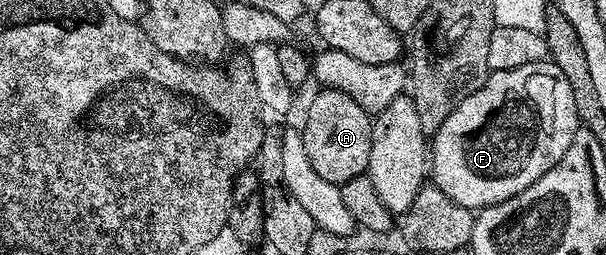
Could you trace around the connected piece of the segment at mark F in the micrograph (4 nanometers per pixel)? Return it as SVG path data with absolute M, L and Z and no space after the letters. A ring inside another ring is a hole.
M551 59L534 62L530 66L518 66L514 70L494 72L474 94L470 94L457 106L450 118L442 122L436 135L430 140L430 176L437 188L454 198L458 206L473 210L489 208L491 204L514 198L526 186L538 182L546 170L553 168L566 154L578 127L574 110L574 94L566 74L558 70Z

